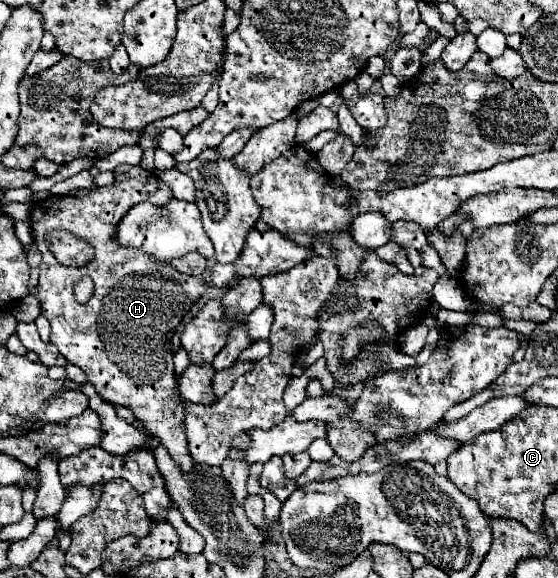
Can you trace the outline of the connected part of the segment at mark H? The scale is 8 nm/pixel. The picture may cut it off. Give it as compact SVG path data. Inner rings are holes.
M118 165L114 169L114 183L106 187L96 187L86 197L72 197L72 195L52 195L44 201L34 203L32 209L32 233L34 241L38 243L42 251L42 271L38 281L38 293L42 305L42 315L52 325L50 341L58 345L60 353L68 359L68 363L78 365L88 381L96 387L98 395L104 401L124 405L128 407L140 423L144 423L144 431L150 435L156 435L160 439L160 445L164 445L174 459L174 463L182 469L182 473L190 473L194 469L194 459L188 455L188 439L184 439L184 401L176 403L176 373L174 373L174 361L170 351L170 337L184 317L184 313L192 307L192 303L206 293L206 281L198 277L190 277L184 273L178 273L168 261L156 261L148 253L134 251L134 249L122 249L114 243L116 237L116 223L120 217L136 203L140 201L152 201L156 205L166 205L172 197L172 191L168 185L164 185L154 173L144 171L140 165ZM64 229L72 233L78 239L88 241L94 247L94 257L82 267L70 267L62 265L52 251L48 249L48 233ZM86 275L94 281L94 293L88 299L88 303L78 303L74 297L74 285Z

